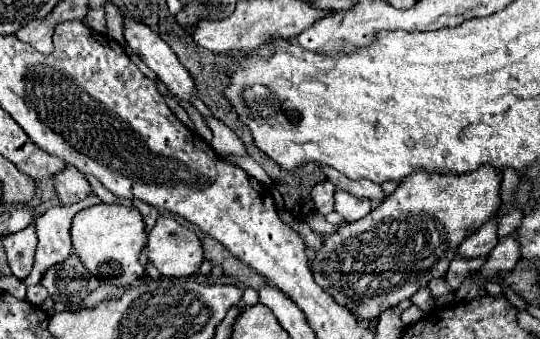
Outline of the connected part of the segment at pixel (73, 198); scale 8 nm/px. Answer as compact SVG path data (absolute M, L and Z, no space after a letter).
M66 166L66 170L62 170L60 174L54 176L54 190L56 190L56 196L60 198L60 202L66 206L86 198L92 192L86 178L72 166Z

